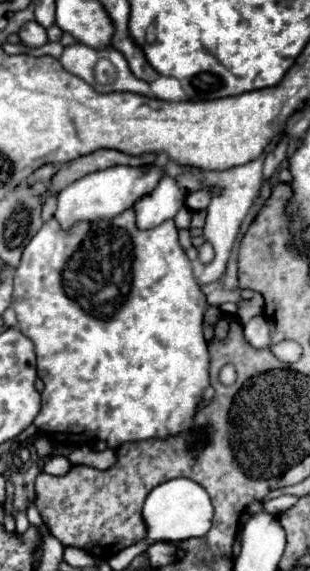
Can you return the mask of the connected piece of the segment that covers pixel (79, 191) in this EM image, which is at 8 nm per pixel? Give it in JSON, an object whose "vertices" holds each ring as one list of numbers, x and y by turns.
{"vertices":[[119,165,119,167,109,167,103,171,89,173,59,193,55,219,63,227,71,227,73,223,77,223,81,219,95,221,95,219,105,219,105,217,107,219,117,217,121,211,129,209,137,199,141,199,143,195,149,195,149,191,153,191,153,187,157,187,161,177,165,177,165,171,159,165,147,165,147,167]]}

